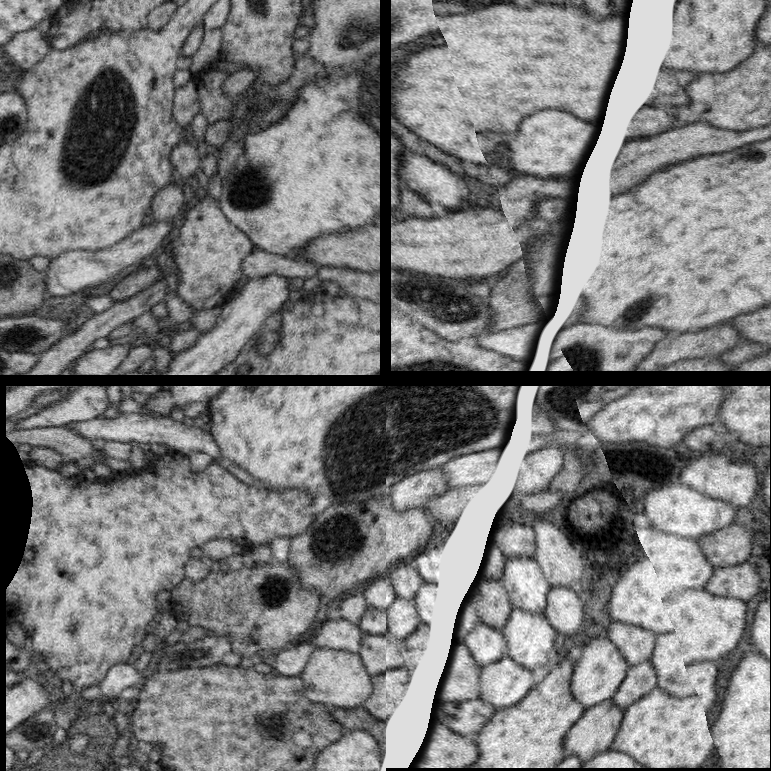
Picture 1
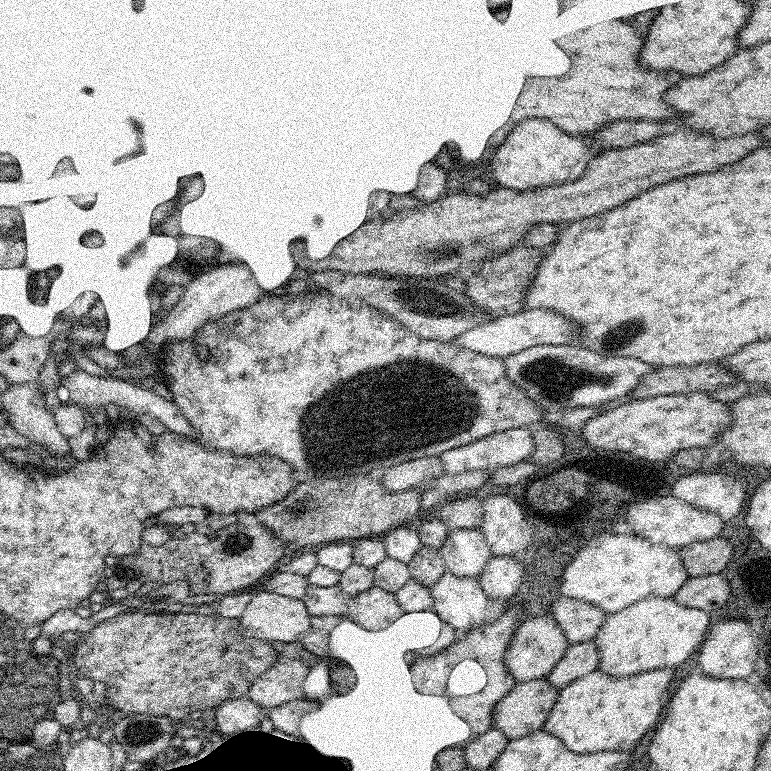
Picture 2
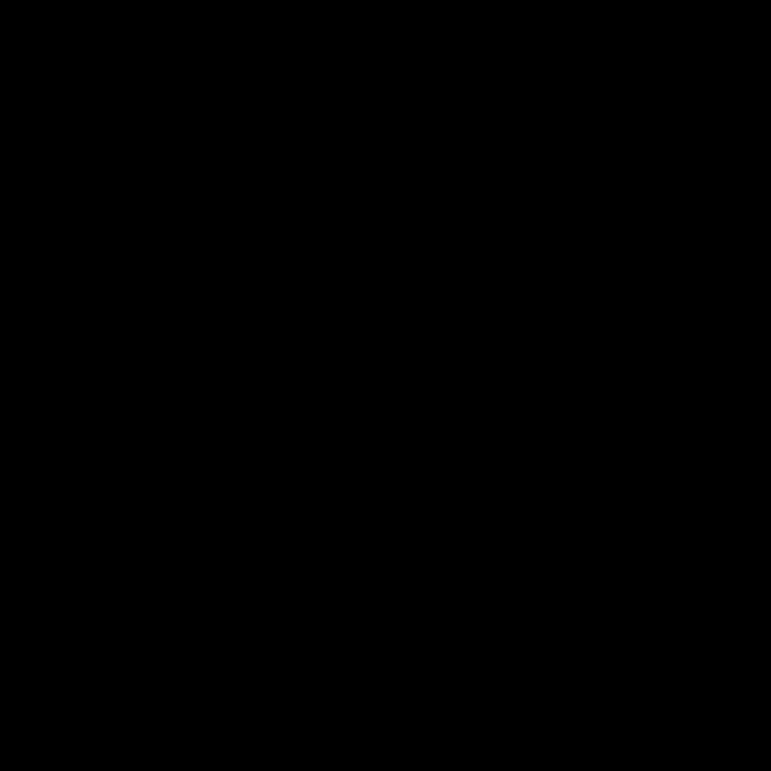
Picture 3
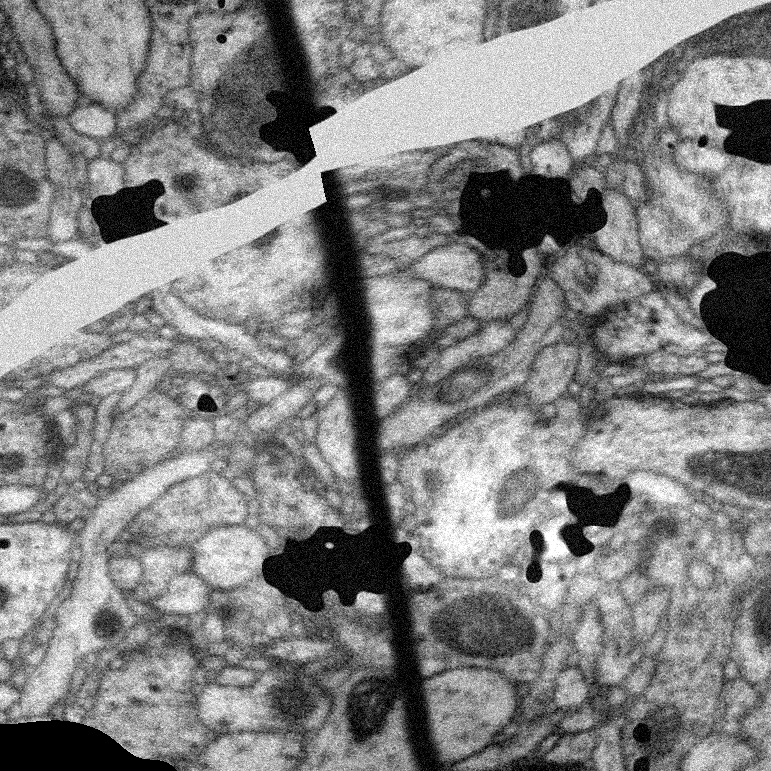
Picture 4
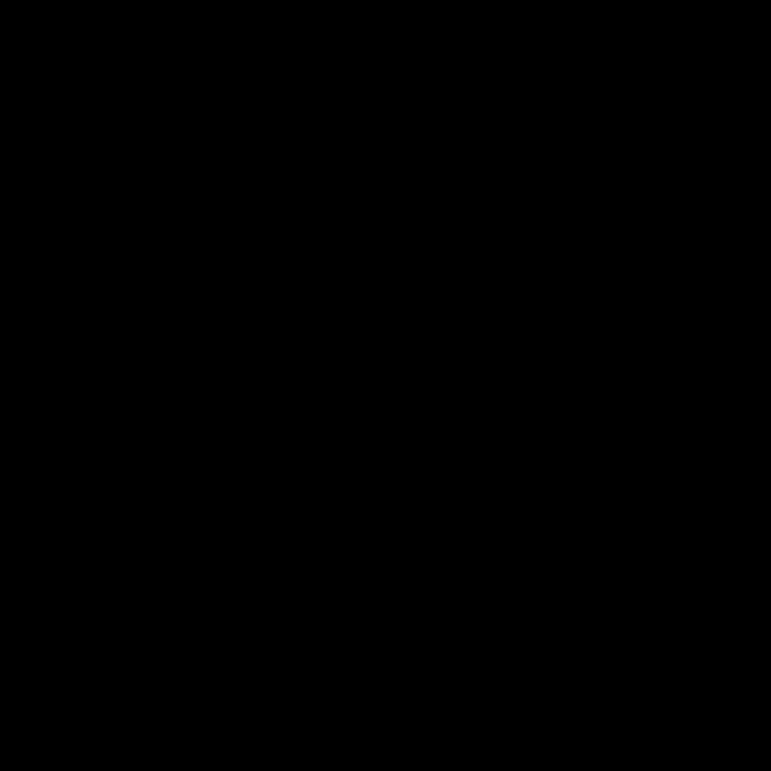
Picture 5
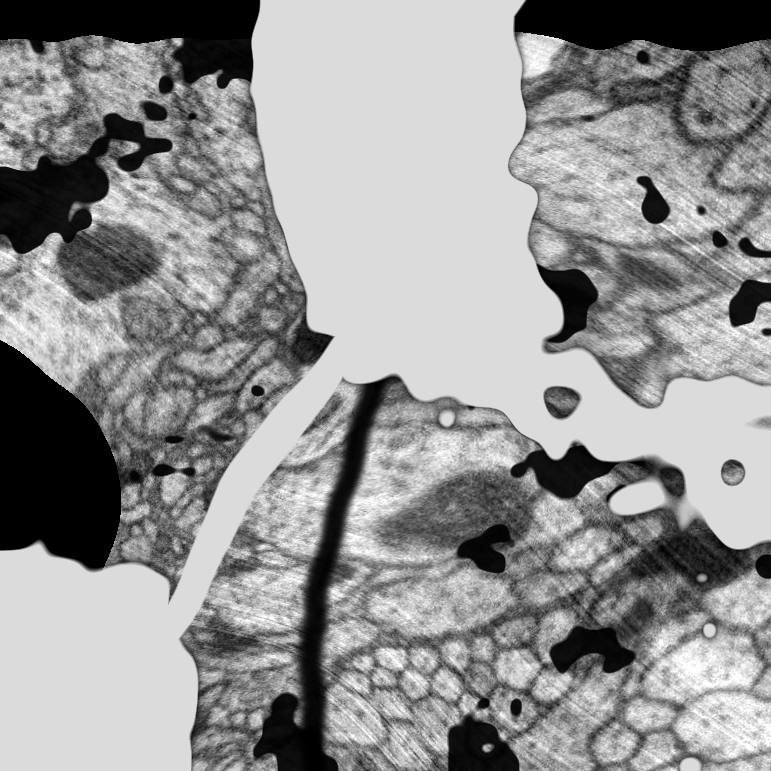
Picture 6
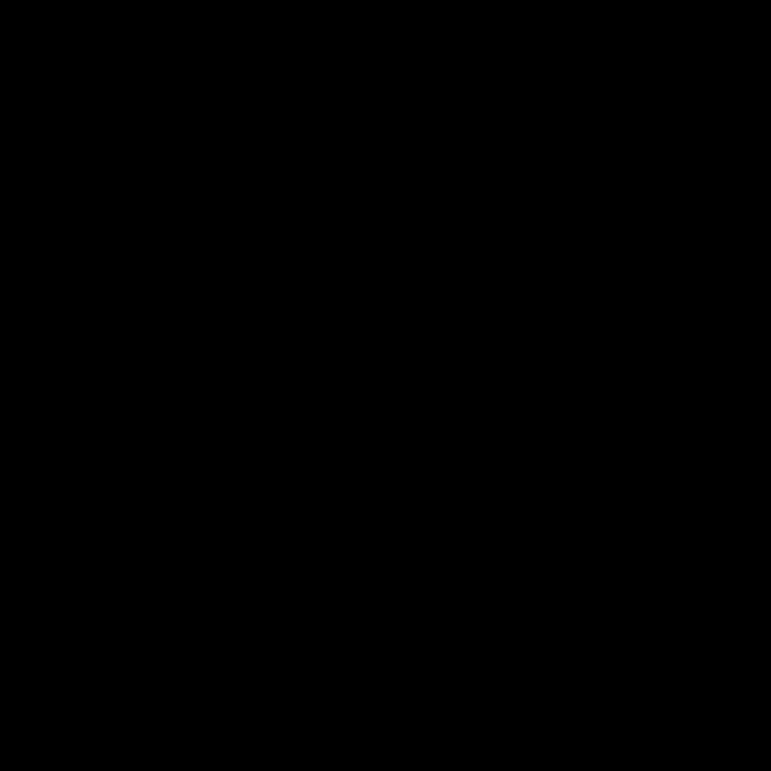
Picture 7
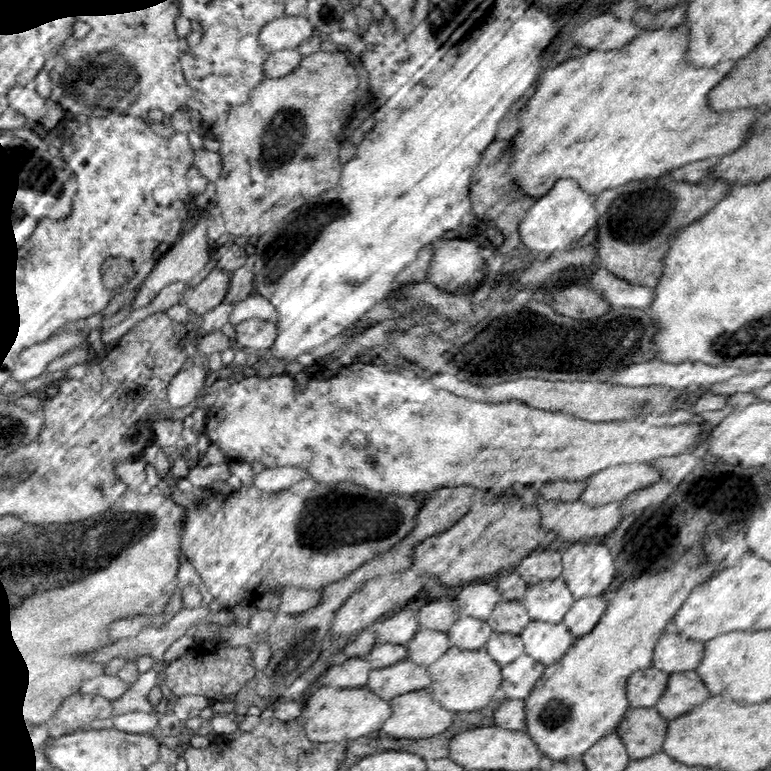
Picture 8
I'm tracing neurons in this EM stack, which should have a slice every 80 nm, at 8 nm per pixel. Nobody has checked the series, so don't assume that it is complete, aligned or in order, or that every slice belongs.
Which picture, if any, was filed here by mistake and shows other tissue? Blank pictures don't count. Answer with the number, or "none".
4

